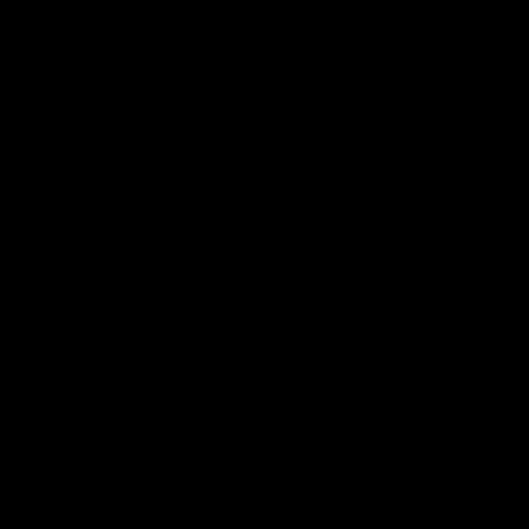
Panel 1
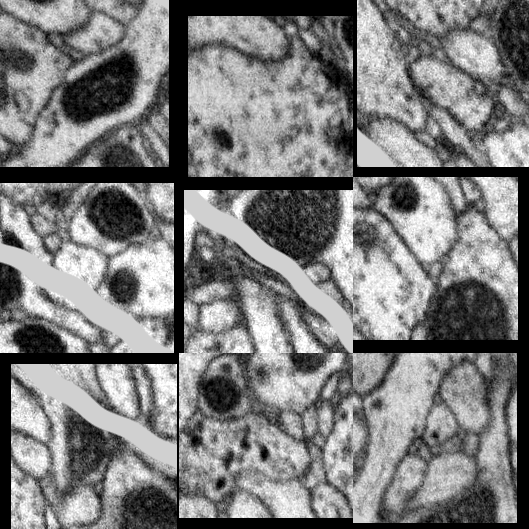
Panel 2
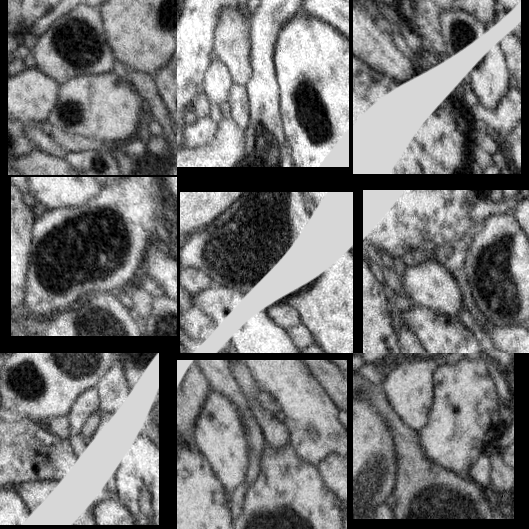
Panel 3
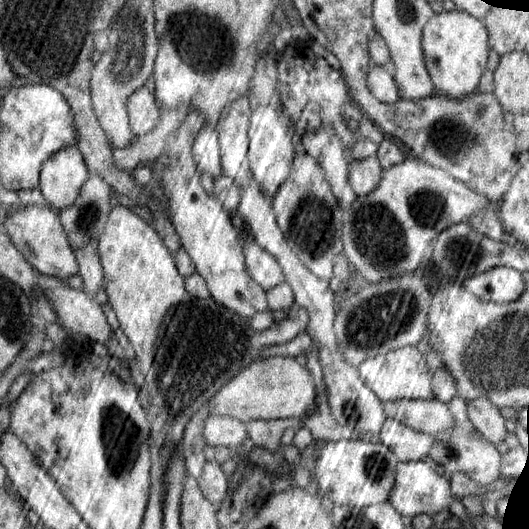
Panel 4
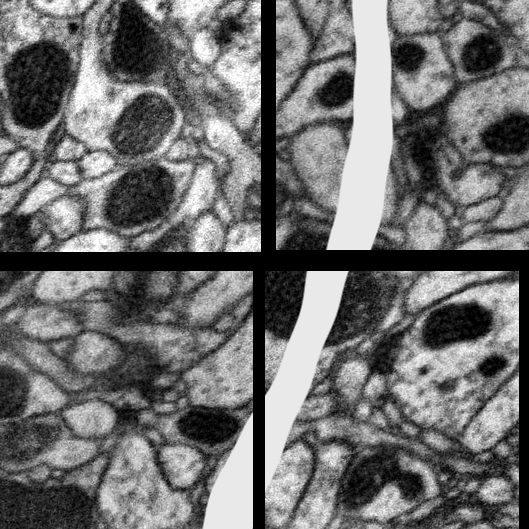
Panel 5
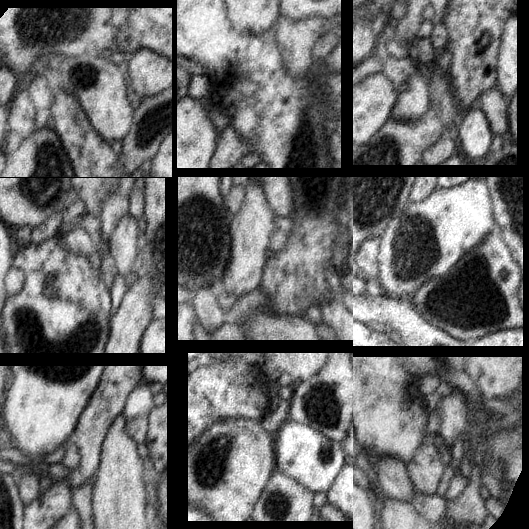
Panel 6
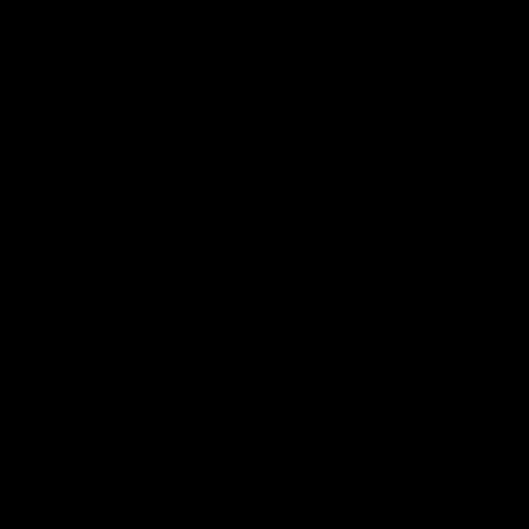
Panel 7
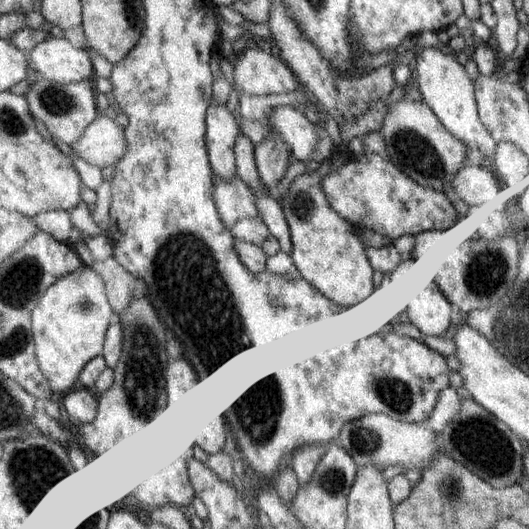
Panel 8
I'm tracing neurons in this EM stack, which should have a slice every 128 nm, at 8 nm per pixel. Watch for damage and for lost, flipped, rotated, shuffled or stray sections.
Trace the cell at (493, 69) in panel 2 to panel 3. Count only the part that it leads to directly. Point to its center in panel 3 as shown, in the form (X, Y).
(429, 284)

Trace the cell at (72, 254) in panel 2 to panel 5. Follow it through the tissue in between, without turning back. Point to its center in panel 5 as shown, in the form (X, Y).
(413, 8)

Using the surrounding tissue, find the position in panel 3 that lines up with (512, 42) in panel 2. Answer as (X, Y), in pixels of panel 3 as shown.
(493, 292)

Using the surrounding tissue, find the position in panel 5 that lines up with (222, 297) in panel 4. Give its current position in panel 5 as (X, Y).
(244, 279)

